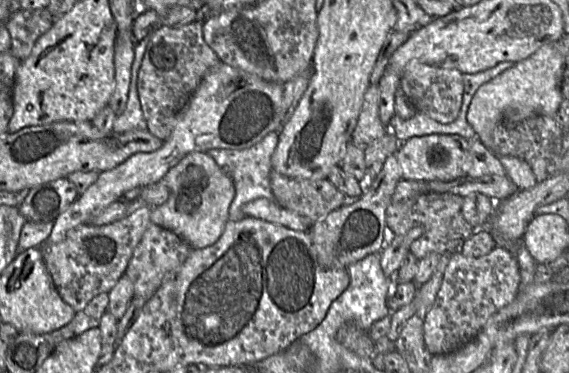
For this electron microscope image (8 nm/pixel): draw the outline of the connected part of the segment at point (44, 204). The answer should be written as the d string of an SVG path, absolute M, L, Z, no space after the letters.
M63 177L31 188L18 210L26 222L54 222L78 195L75 185Z

